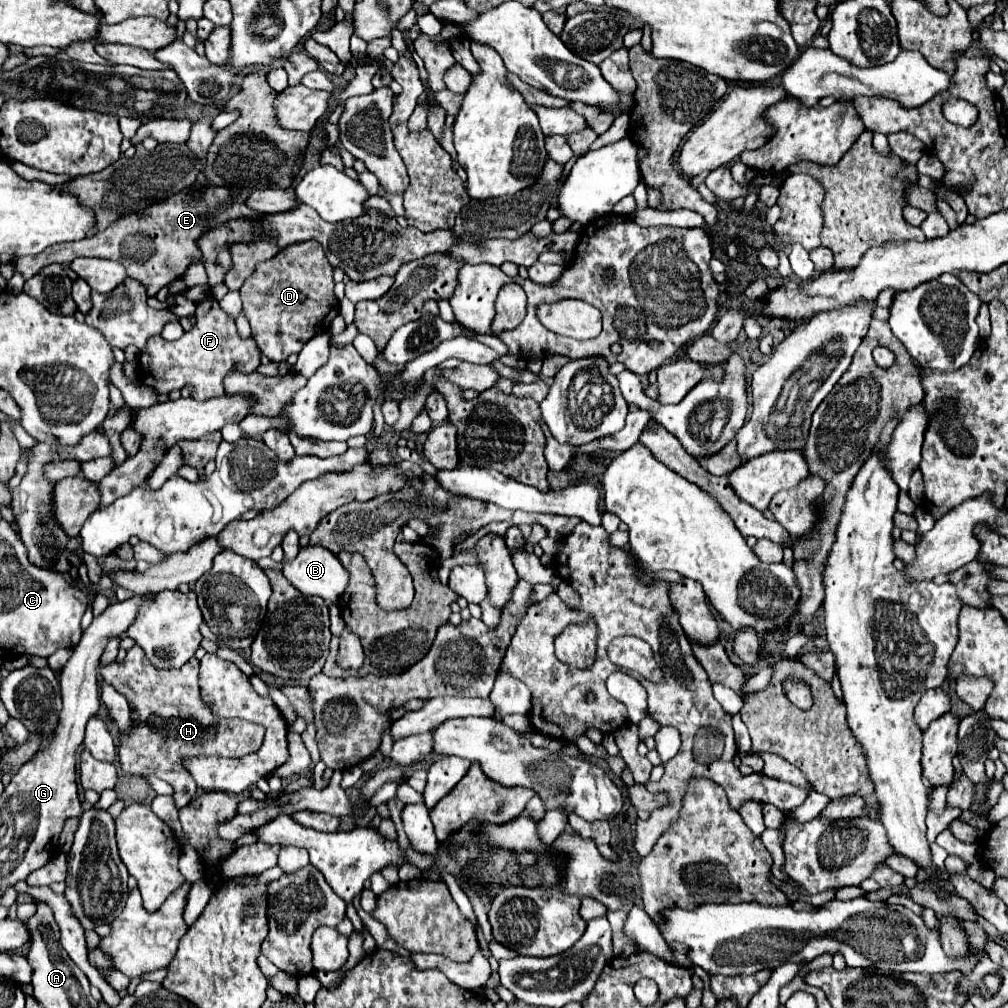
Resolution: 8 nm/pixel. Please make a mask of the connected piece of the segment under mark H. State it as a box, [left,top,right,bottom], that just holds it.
[98,645,264,809]

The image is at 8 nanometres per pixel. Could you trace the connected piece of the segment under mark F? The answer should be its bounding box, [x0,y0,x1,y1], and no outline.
[138,293,260,401]

